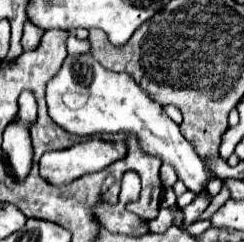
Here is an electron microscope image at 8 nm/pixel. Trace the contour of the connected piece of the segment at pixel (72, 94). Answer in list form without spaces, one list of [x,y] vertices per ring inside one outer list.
[[[90,53],[86,55],[68,55],[62,63],[62,69],[56,73],[56,77],[48,83],[46,89],[46,101],[48,101],[48,113],[50,117],[64,127],[66,131],[74,133],[74,135],[96,135],[96,133],[134,133],[138,137],[138,145],[144,153],[162,159],[162,163],[168,163],[176,169],[178,179],[184,181],[184,185],[198,193],[206,187],[208,183],[208,175],[204,171],[204,163],[202,159],[194,153],[192,145],[188,145],[188,141],[184,139],[184,135],[180,133],[178,125],[162,111],[162,107],[154,101],[150,101],[150,97],[136,85],[136,81],[126,75],[126,73],[114,73],[104,69],[98,61],[94,61],[94,57]]]

